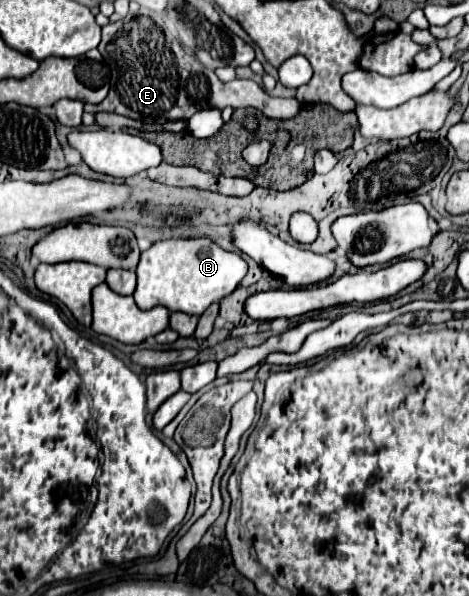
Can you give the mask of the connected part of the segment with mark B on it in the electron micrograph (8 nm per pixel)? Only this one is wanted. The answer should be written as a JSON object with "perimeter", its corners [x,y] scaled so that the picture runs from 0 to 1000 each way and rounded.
{"perimeter":[[[441,398],[356,401],[301,424],[301,438],[292,445],[292,485],[284,492],[284,502],[296,518],[343,512],[365,525],[390,522],[424,532],[450,508],[497,492],[522,458],[527,441],[505,424],[471,418]]]}

